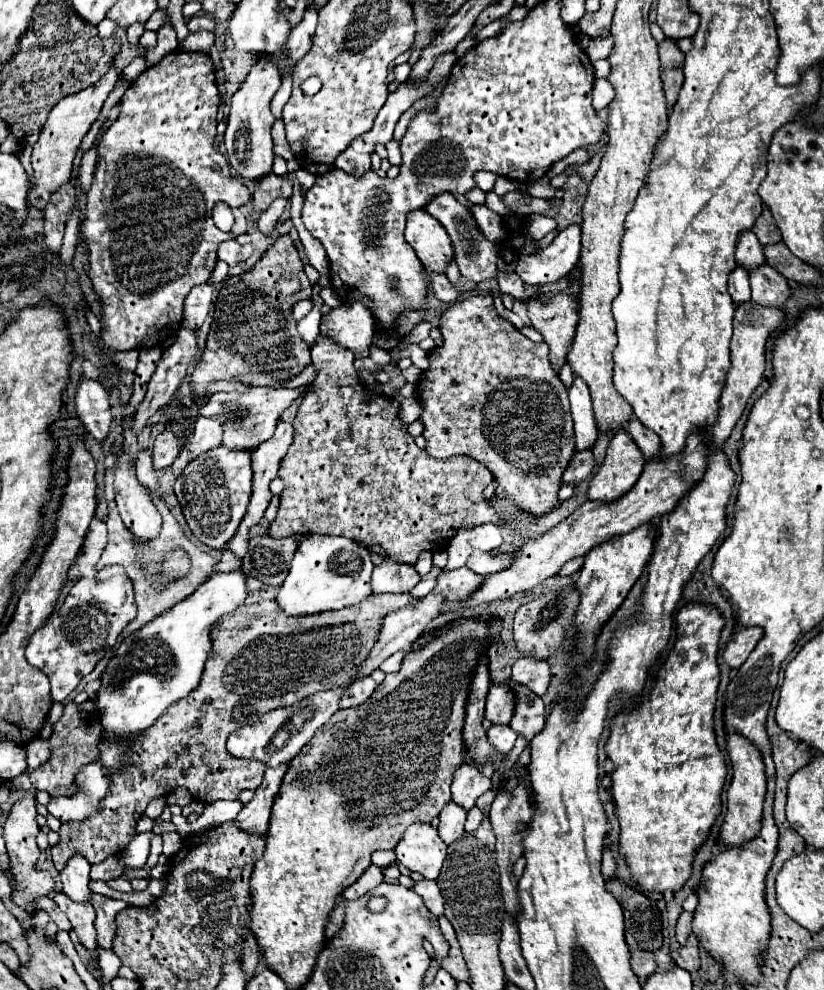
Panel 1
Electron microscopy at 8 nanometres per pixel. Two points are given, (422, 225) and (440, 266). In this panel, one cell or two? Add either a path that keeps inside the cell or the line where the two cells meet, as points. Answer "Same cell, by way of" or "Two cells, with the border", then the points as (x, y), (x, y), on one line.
Same cell, by way of (433, 246)

